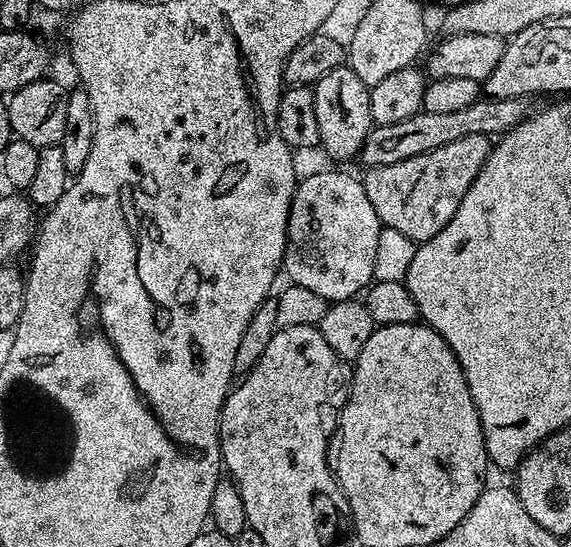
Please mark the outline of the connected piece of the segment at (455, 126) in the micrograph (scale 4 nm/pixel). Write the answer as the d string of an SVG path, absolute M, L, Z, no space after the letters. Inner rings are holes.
M528 95L526 97L508 98L480 98L470 108L462 108L457 112L426 113L421 110L401 123L373 127L360 153L363 165L385 166L394 164L399 160L409 159L410 156L420 155L422 152L432 151L453 140L462 139L470 135L503 135L520 122L524 122L536 111L535 99Z

